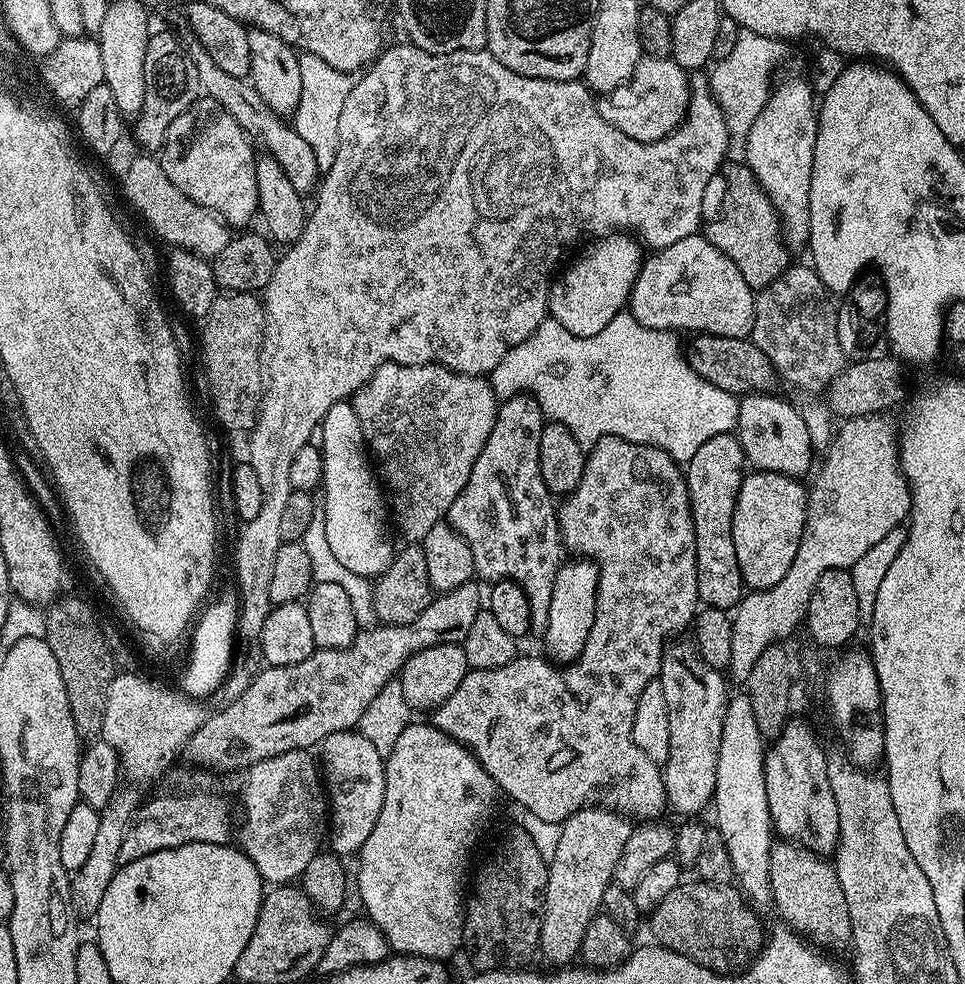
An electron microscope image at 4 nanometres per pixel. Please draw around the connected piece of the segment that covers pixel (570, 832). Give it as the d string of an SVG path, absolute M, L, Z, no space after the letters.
M585 806L565 818L560 825L560 837L554 854L548 860L548 881L544 891L544 907L540 914L539 955L544 955L548 966L568 966L580 955L582 938L592 919L601 911L603 894L609 882L613 881L618 866L618 858L622 858L622 846L626 846L626 838L630 838L633 821L611 808Z

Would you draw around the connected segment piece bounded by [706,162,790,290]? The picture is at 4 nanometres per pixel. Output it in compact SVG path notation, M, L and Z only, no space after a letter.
M725 163L722 168L723 176L724 201L720 204L720 213L709 224L707 221L708 241L718 246L718 250L722 250L722 254L726 254L726 258L730 258L734 266L738 266L742 278L746 278L753 290L770 286L790 267L790 249L784 243L780 215L747 164Z

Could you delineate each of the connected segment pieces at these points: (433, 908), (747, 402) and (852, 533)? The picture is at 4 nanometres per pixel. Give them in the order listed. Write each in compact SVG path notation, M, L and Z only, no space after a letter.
M409 722L406 726L406 730L402 730L402 735L399 736L398 742L394 742L394 750L390 750L390 754L385 759L384 762L384 777L386 778L386 790L384 791L384 801L382 802L382 814L378 814L378 822L374 822L374 830L370 830L370 838L366 838L366 842L359 850L358 859L360 859L360 869L357 870L356 876L354 872L354 888L360 891L360 900L364 903L364 908L366 911L367 919L371 920L373 924L378 926L378 930L382 930L382 934L386 938L389 949L393 953L402 955L402 956L421 956L422 958L430 958L431 960L438 960L441 962L448 962L448 959L457 951L461 951L463 942L464 942L464 914L466 911L466 881L470 876L470 868L468 872L468 855L472 852L472 847L476 844L476 835L480 832L480 823L483 822L484 816L488 816L492 812L492 807L496 804L496 796L498 797L498 789L496 783L493 782L492 776L486 774L486 770L481 766L476 760L475 756L468 751L464 745L458 743L457 740L452 740L445 732L435 728L431 722L424 722L424 724L416 724L417 722Z
M751 393L740 400L735 435L740 439L744 459L757 472L804 478L814 468L814 449L799 407L777 394Z
M884 414L875 416L859 416L853 420L844 420L835 429L832 444L823 453L821 462L815 469L816 481L808 488L808 509L806 510L806 526L802 530L802 538L798 542L798 554L794 554L794 562L790 562L790 570L774 586L759 590L745 591L744 597L734 609L732 616L732 637L734 650L730 673L736 680L746 682L750 678L750 670L758 662L762 650L772 644L787 641L787 636L796 627L805 623L810 606L810 598L814 594L814 586L818 586L818 578L826 574L826 570L846 568L851 570L854 562L870 550L877 542L882 542L890 530L901 527L907 521L912 510L912 487L900 469L900 445L898 428L888 421Z

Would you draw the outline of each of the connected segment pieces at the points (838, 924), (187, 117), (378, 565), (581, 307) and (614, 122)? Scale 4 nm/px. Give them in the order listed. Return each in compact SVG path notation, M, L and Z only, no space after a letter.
M791 842L773 843L768 853L771 903L776 904L777 914L784 919L781 921L813 945L825 949L851 945L850 914L846 906L846 894L842 894L842 882L838 882L835 863L803 848L801 844Z
M198 98L170 122L158 164L173 188L216 213L233 229L244 230L258 216L256 156L251 143L248 133L234 122L234 114L211 98Z
M351 403L330 406L320 423L318 436L318 447L324 456L322 519L330 551L346 570L354 570L354 574L369 578L381 576L394 555L394 547L388 541L388 524L384 521L386 496L366 451L362 422L358 422Z
M632 234L601 236L589 248L592 249L585 256L578 257L568 269L563 269L564 277L562 272L559 278L553 279L552 292L548 296L548 316L562 322L562 326L566 326L566 330L570 330L570 334L575 336L598 334L598 330L604 329L618 313L625 311L628 296L640 273L640 265L646 259L645 253L640 253L641 241Z
M641 55L636 69L627 84L603 93L596 100L596 109L610 126L622 130L630 138L643 144L661 140L679 128L692 101L690 76L682 66L678 66L666 56Z

